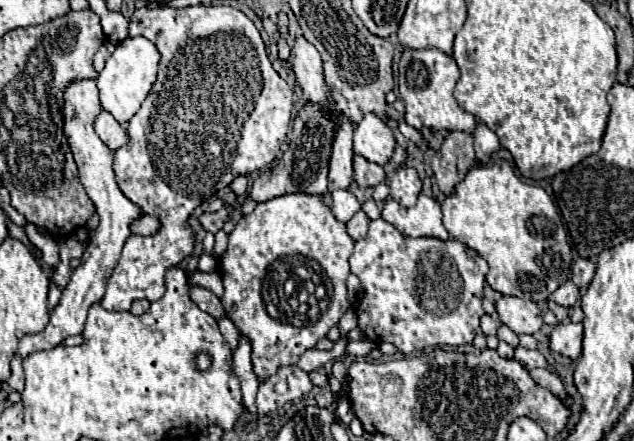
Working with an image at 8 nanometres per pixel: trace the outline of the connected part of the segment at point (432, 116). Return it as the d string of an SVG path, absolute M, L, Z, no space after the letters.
M404 49L400 63L398 63L398 87L400 87L400 99L406 107L406 123L422 129L430 127L436 131L466 131L474 133L476 129L476 117L462 111L454 99L454 87L460 77L460 69L452 57L438 49Z

